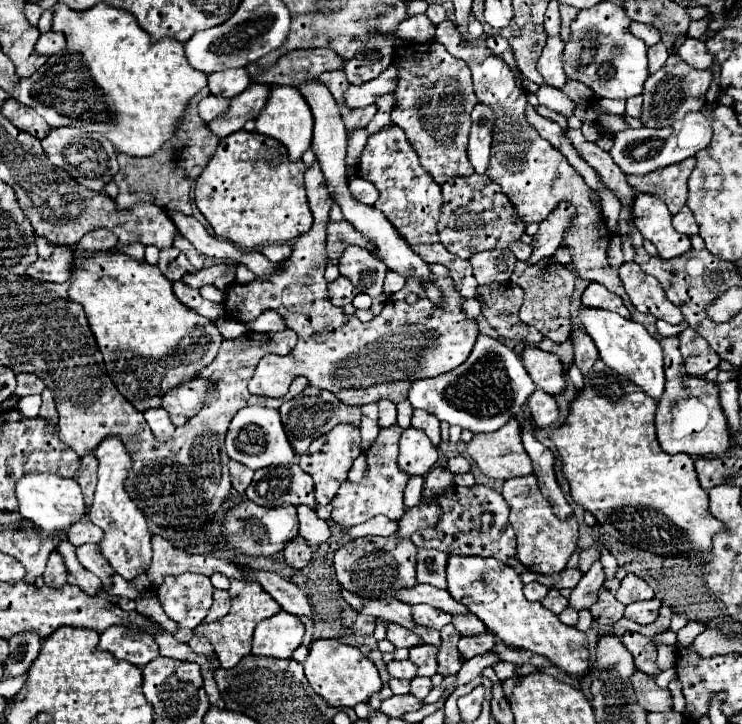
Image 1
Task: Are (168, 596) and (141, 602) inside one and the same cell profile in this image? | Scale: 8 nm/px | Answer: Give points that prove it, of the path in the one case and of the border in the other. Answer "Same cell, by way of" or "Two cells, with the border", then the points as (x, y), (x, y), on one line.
Two cells, with the border (152, 590), (157, 595), (157, 599), (159, 599), (159, 603), (161, 603), (161, 607), (163, 607), (167, 617), (179, 625), (179, 629), (174, 635)

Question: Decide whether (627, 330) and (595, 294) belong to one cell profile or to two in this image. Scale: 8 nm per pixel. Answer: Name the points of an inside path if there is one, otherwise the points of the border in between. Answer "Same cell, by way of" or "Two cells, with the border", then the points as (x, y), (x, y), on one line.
Two cells, with the border (581, 306), (588, 307), (589, 309), (602, 309), (614, 311), (615, 313), (619, 313), (619, 315), (622, 315), (624, 318), (631, 318)

